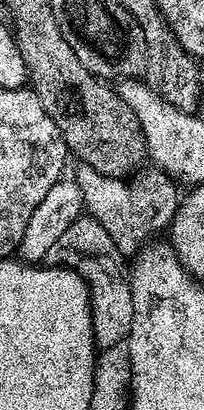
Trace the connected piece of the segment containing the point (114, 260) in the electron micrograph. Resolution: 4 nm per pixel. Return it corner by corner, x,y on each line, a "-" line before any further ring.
81,216
70,224
66,232
46,252
44,262
49,266
65,266
68,270
78,272
84,283
92,292
92,327
94,328
94,340
97,347
103,348
125,341
130,332
130,324
134,324
134,296
132,295
132,279
130,266
126,261
126,255
118,252
118,244
110,240
110,232
98,224
91,216

